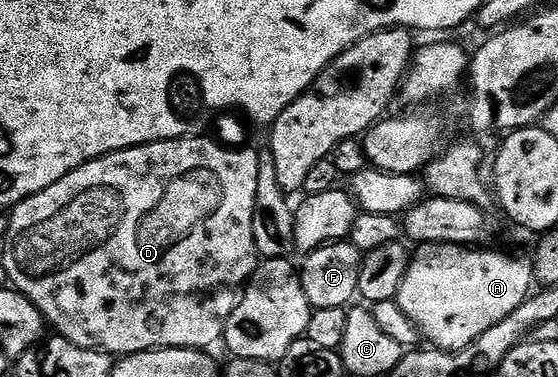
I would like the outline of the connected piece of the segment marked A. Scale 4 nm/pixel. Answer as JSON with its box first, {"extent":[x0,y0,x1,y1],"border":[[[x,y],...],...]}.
{"extent":[397,243,535,351],"border":[[[431,243],[429,245],[422,245],[417,248],[411,254],[410,257],[410,264],[408,265],[408,273],[404,273],[404,281],[400,285],[400,289],[398,290],[398,297],[397,297],[397,303],[400,305],[400,309],[403,311],[404,314],[410,318],[410,322],[414,324],[415,327],[418,328],[418,334],[421,336],[423,340],[426,339],[428,342],[427,344],[433,345],[437,350],[439,351],[459,351],[460,349],[464,349],[468,345],[472,345],[472,341],[476,341],[476,337],[480,337],[484,333],[488,333],[488,329],[492,329],[492,325],[496,325],[500,321],[504,321],[504,317],[508,317],[508,313],[512,313],[522,302],[525,301],[525,299],[530,298],[532,294],[532,288],[535,286],[535,281],[534,281],[534,268],[532,266],[531,260],[529,258],[526,259],[517,259],[516,256],[514,255],[505,255],[504,252],[502,251],[482,251],[486,249],[479,249],[477,246],[473,247],[457,247],[456,245],[452,245],[451,243]]]}

